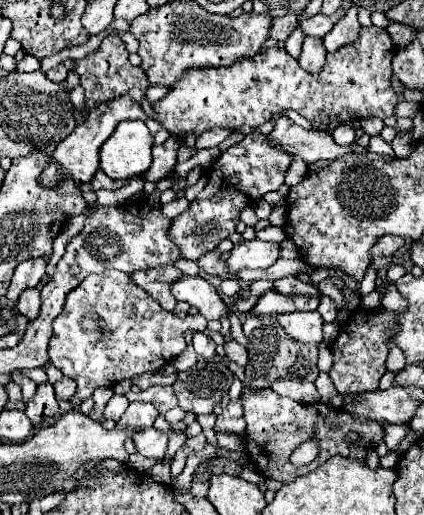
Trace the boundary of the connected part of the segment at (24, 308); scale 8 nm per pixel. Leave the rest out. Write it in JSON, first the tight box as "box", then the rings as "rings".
{"box":[17,288,41,320],"rings":[[[29,288],[21,294],[19,302],[17,302],[17,308],[19,312],[29,318],[29,320],[35,320],[39,316],[39,306],[41,306],[41,298],[39,298],[39,288]]]}

